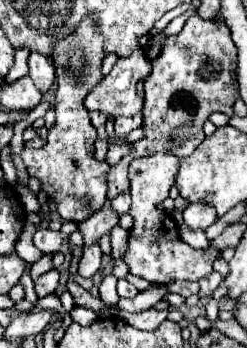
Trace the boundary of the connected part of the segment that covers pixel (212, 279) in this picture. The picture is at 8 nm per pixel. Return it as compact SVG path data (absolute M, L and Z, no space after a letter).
M212 271L212 273L210 273L210 277L206 277L206 279L202 279L202 281L200 281L198 297L200 297L200 299L210 299L210 297L212 297L212 293L214 293L214 289L220 285L220 281L222 281L222 275L220 275L220 273L216 273L216 271Z

